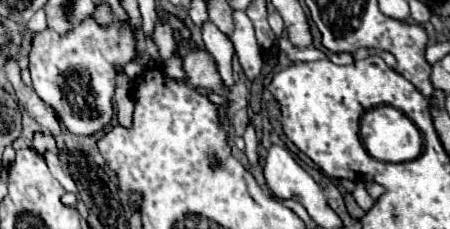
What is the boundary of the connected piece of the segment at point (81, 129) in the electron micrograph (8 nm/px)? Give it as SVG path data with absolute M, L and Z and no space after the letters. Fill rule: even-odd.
M87 16L79 26L75 26L67 34L57 34L51 28L45 28L43 32L33 34L31 40L31 50L29 50L29 72L31 72L31 82L37 92L37 96L49 104L59 120L65 124L65 128L75 134L75 136L97 136L101 134L111 120L115 118L115 108L113 108L113 96L117 88L117 66L125 66L135 60L137 56L137 40L135 40L135 26L131 20L121 22L113 18L109 26L97 24L93 16ZM73 72L85 72L89 76L89 92L93 96L93 102L89 104L95 108L97 116L87 116L87 118L77 118L73 114L73 108L67 102L67 92L65 92L65 76Z

